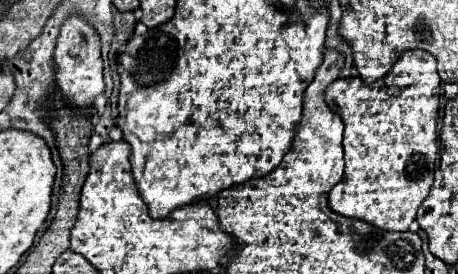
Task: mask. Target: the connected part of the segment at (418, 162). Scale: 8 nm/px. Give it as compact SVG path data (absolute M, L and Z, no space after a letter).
M421 49L405 51L391 71L375 81L365 83L363 79L337 79L325 87L325 103L331 111L339 113L345 133L343 133L343 151L345 151L345 173L341 183L329 193L329 207L335 213L345 217L367 221L379 229L387 231L407 231L415 221L419 205L431 191L433 169L437 159L437 117L439 117L439 95L441 83L437 73L437 63L431 53Z

